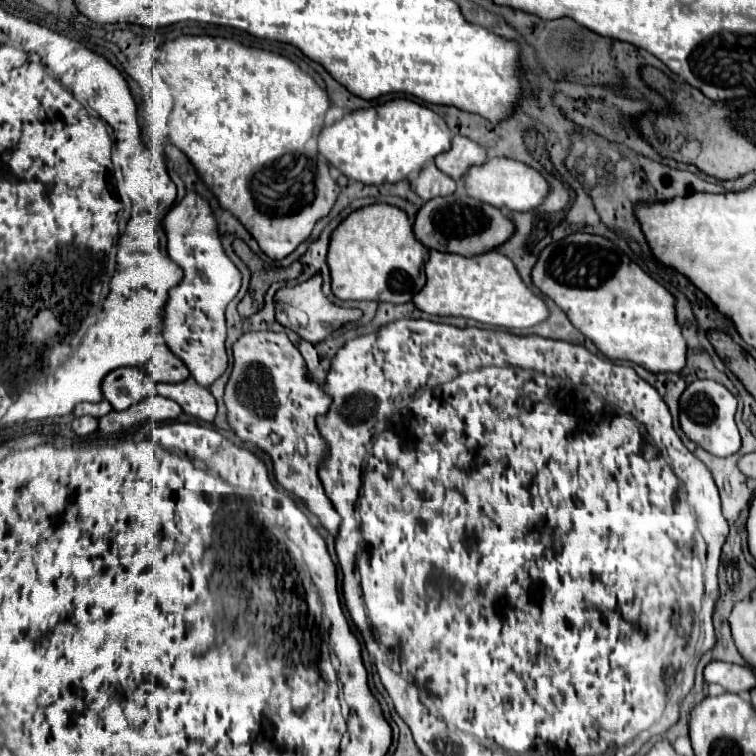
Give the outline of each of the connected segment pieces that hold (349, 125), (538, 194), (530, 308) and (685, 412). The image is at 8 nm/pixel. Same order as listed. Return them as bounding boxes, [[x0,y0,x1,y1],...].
[[318,99,452,185],[464,157,548,211],[412,249,548,329],[680,379,742,457]]

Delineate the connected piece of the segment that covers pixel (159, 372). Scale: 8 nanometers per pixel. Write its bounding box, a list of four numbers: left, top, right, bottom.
[144,345,190,383]

